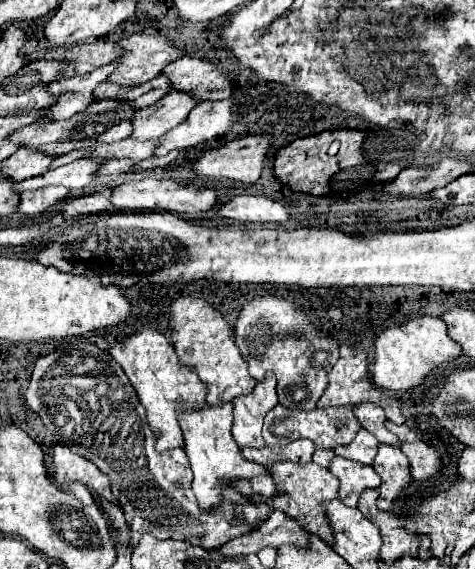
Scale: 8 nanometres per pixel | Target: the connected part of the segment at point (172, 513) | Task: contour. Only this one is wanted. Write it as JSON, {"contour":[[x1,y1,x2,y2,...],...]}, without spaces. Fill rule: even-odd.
{"contour":[[66,343,40,357,24,397,58,443,90,459,110,477,112,493,118,497,124,513,130,513,126,523,130,527,128,545,132,551,148,527,172,527,172,537,178,533,180,541,196,541,204,549,222,547,230,539,250,531,246,525,232,525,234,505,246,503,246,499,230,487,224,489,224,505,210,513,198,509,186,453,180,449,158,453,154,449,154,433,148,427,146,411,142,409,134,387,122,367,94,343]]}

